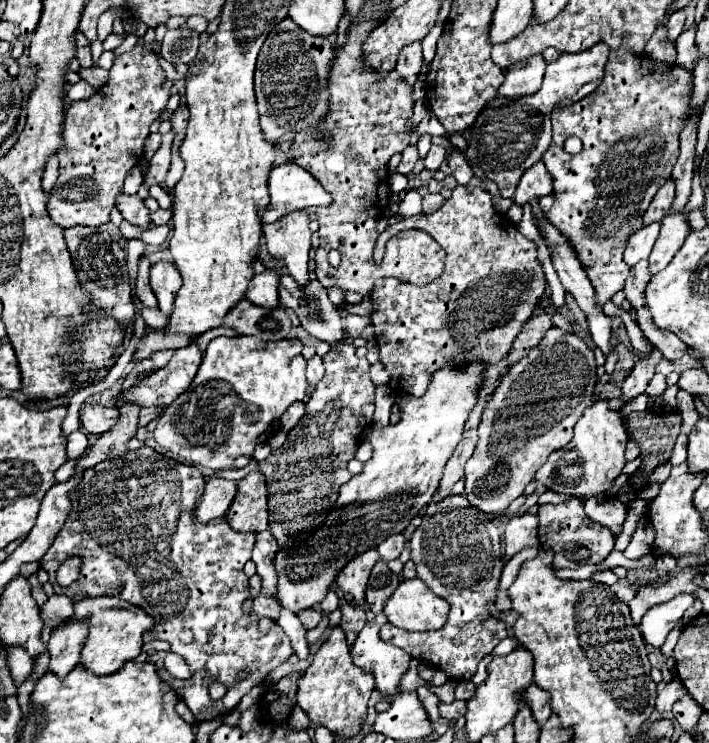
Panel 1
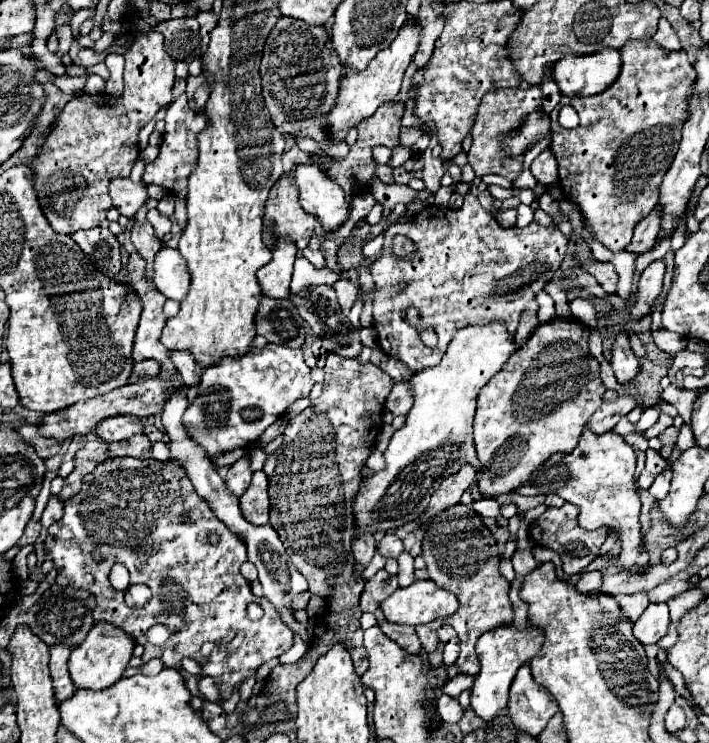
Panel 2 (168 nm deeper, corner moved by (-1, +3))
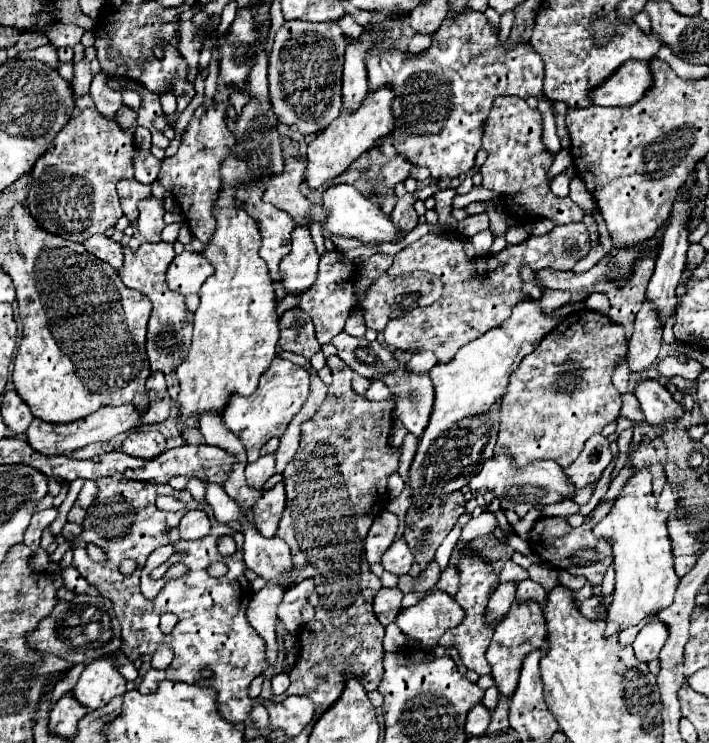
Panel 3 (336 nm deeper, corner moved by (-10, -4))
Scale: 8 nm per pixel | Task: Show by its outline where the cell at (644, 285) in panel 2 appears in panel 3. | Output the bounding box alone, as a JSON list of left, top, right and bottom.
[628,302,662,372]

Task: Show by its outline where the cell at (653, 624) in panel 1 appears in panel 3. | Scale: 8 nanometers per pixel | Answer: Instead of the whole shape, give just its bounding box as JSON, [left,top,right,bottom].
[632,620,668,662]

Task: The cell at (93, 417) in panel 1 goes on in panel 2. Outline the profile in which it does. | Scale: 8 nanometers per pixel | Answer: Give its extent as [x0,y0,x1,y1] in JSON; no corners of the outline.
[95,417,143,441]

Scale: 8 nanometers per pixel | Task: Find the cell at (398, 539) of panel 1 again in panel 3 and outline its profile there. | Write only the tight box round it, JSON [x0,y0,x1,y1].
[380,538,414,576]

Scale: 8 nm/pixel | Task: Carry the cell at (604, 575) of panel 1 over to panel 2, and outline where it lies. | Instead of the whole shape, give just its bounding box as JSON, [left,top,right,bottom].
[577,571,603,593]

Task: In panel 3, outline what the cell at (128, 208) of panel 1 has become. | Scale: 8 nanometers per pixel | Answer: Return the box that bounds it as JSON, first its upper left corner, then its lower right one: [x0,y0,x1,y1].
[116,180,152,222]

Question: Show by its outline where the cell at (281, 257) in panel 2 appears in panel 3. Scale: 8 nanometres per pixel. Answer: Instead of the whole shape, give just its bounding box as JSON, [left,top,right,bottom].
[280,228,320,294]

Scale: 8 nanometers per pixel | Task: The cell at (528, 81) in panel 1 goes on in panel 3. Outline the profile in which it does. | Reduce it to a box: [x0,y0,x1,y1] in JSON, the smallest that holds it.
[480,96,584,226]

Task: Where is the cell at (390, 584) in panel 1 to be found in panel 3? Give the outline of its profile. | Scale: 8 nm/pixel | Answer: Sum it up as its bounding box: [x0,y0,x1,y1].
[374,588,402,626]

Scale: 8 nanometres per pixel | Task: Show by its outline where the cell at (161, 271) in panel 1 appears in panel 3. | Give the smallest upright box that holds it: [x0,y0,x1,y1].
[166,250,212,296]

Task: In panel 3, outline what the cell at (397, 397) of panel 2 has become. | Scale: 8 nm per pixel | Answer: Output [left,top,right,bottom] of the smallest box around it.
[332,332,432,438]

